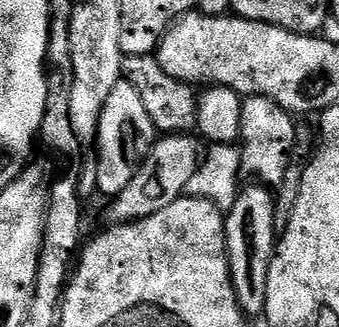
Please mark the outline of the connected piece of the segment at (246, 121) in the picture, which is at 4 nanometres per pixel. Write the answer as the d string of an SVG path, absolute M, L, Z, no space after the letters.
M250 95L241 105L241 174L270 189L280 187L283 173L294 162L293 147L297 143L298 120L266 95Z

